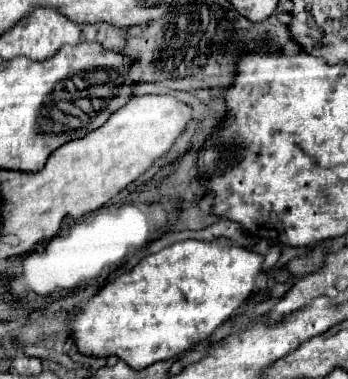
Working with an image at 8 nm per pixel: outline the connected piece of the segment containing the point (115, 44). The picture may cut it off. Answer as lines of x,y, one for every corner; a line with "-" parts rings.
100,22
98,24
98,36
96,36
96,40
102,46
106,46
106,48
122,50
126,46
126,42
128,42
128,32
126,32
126,28
118,28
118,26

